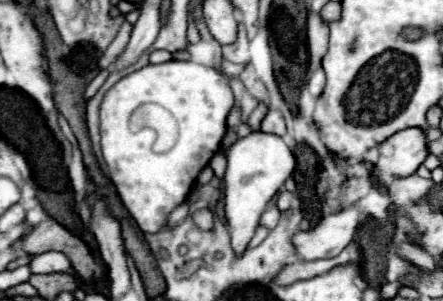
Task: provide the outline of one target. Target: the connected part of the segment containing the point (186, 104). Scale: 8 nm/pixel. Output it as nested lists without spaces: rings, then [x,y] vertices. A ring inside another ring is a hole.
[[[182,60],[148,64],[124,76],[106,92],[100,106],[102,154],[120,200],[142,232],[160,232],[170,212],[186,202],[200,170],[220,148],[226,132],[226,116],[232,106],[234,96],[228,80],[216,68]],[[150,102],[166,108],[176,118],[174,144],[168,152],[156,154],[152,150],[152,132],[146,128],[134,130],[134,110]]]

